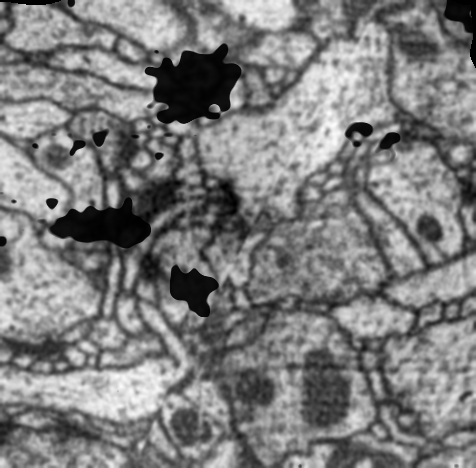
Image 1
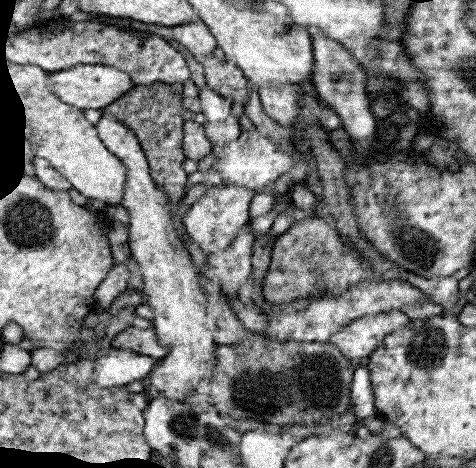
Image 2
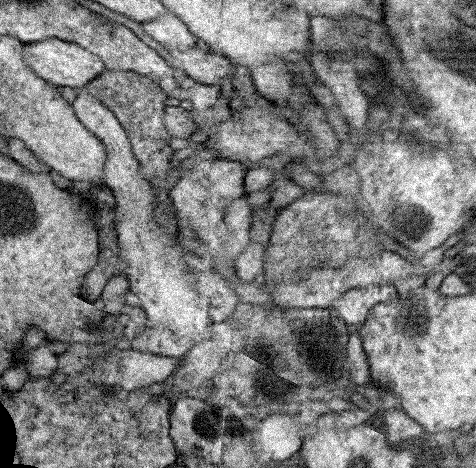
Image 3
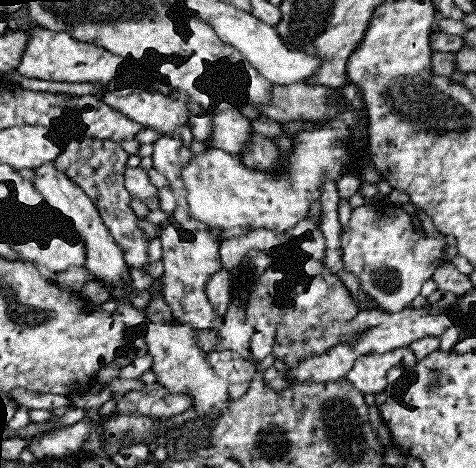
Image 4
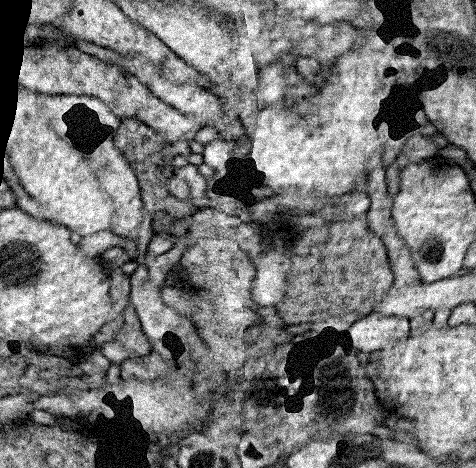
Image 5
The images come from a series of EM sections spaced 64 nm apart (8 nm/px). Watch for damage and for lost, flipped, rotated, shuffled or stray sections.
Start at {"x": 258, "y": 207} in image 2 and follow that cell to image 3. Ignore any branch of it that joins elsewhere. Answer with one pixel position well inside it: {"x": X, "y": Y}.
{"x": 259, "y": 179}

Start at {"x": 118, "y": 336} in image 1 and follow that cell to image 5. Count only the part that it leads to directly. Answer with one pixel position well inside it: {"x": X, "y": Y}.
{"x": 137, "y": 344}

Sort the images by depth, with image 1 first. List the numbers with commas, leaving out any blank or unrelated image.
1, 5, 4, 3, 2

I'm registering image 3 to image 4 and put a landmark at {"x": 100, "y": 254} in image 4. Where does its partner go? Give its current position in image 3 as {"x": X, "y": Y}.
{"x": 115, "y": 166}

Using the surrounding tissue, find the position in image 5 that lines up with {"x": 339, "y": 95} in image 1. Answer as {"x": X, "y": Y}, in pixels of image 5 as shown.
{"x": 368, "y": 110}

